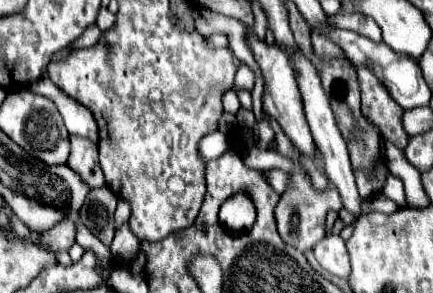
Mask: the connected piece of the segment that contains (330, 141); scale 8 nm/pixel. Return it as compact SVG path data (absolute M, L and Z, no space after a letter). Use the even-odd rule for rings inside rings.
M299 54L297 56L297 68L299 68L299 90L301 90L301 96L303 96L303 104L305 104L305 114L307 114L307 122L309 122L309 128L311 128L311 134L313 134L313 140L315 144L319 146L319 150L323 152L323 158L325 158L325 170L327 170L327 178L329 182L339 190L341 194L341 200L343 200L343 208L349 210L355 218L361 216L361 202L363 198L359 196L359 190L357 190L357 182L355 182L355 176L353 176L353 166L349 162L349 154L347 154L347 144L335 124L335 118L333 118L333 110L329 106L329 98L325 96L323 88L321 88L321 80L319 80L319 74L315 70L315 66L303 56Z

